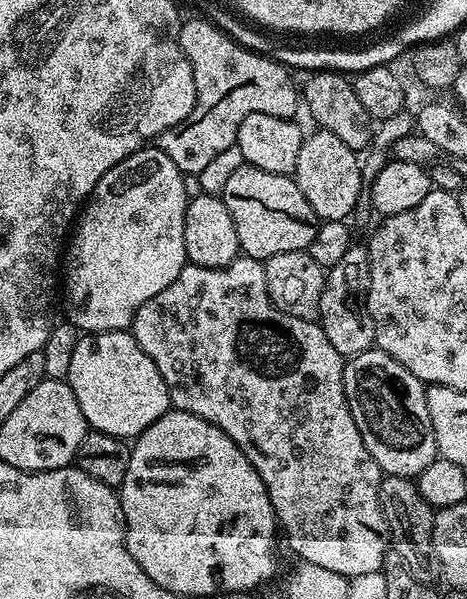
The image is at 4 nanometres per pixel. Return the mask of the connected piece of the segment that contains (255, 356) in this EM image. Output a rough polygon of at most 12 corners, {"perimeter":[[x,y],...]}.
{"perimeter":[[181,268],[129,333],[253,464],[296,559],[383,569],[343,355],[265,268]]}

